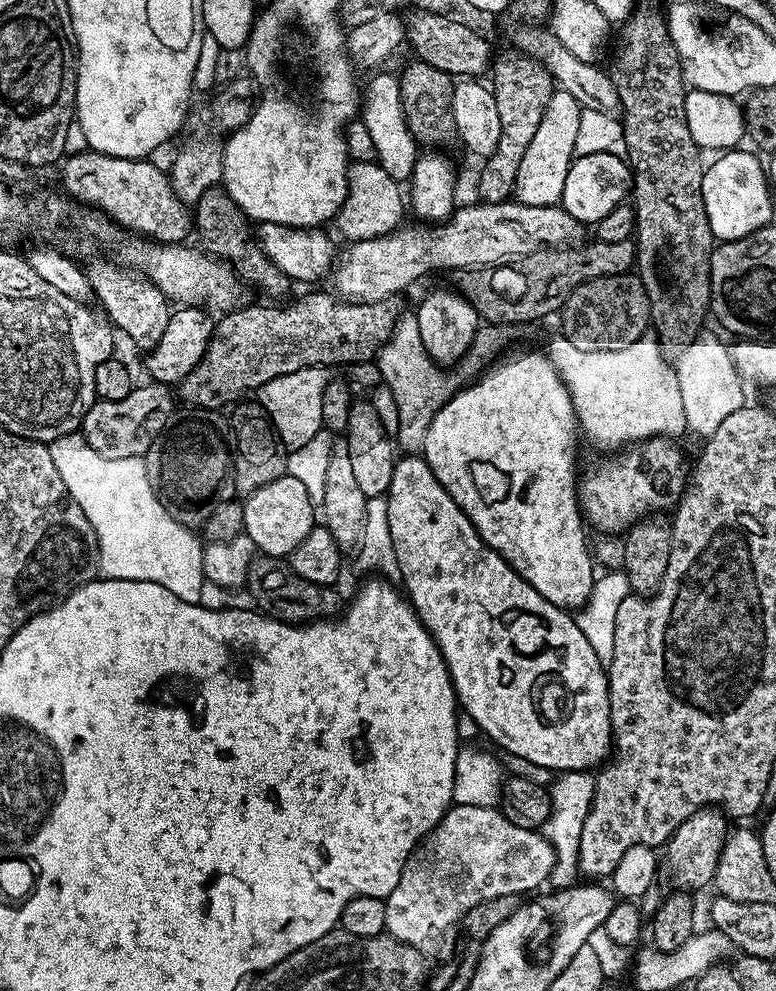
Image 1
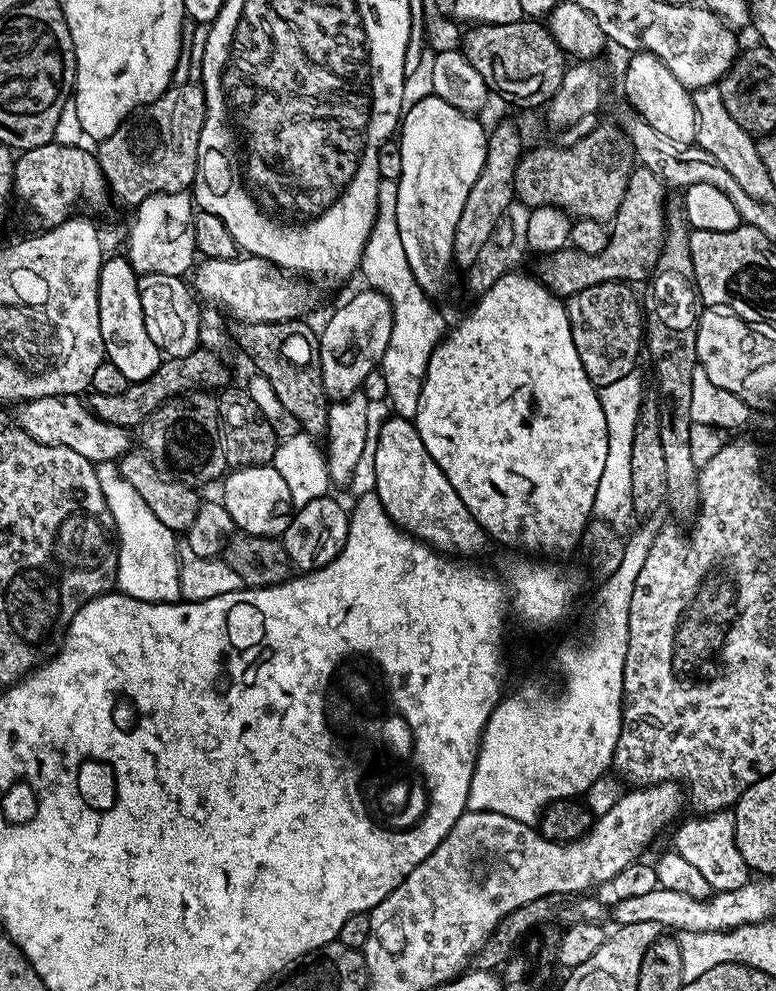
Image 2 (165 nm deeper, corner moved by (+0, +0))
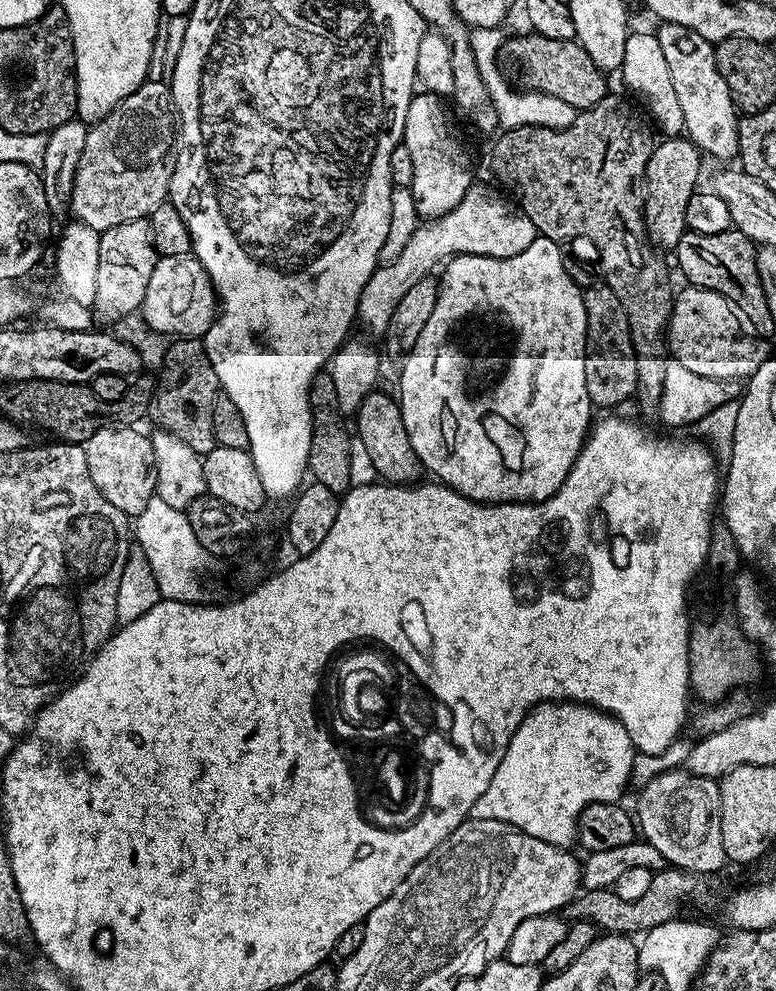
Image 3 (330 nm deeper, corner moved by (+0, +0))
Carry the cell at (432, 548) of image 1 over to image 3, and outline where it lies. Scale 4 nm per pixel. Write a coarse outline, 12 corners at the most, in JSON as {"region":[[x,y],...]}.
{"region":[[372,392],[354,413],[355,435],[381,481],[412,486],[424,465],[400,401]]}

